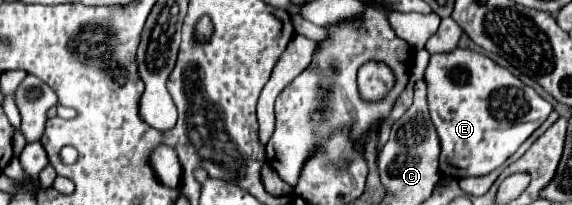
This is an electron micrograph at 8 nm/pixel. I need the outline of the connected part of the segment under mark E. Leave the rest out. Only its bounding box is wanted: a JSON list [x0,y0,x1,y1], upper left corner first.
[425,49,553,179]

